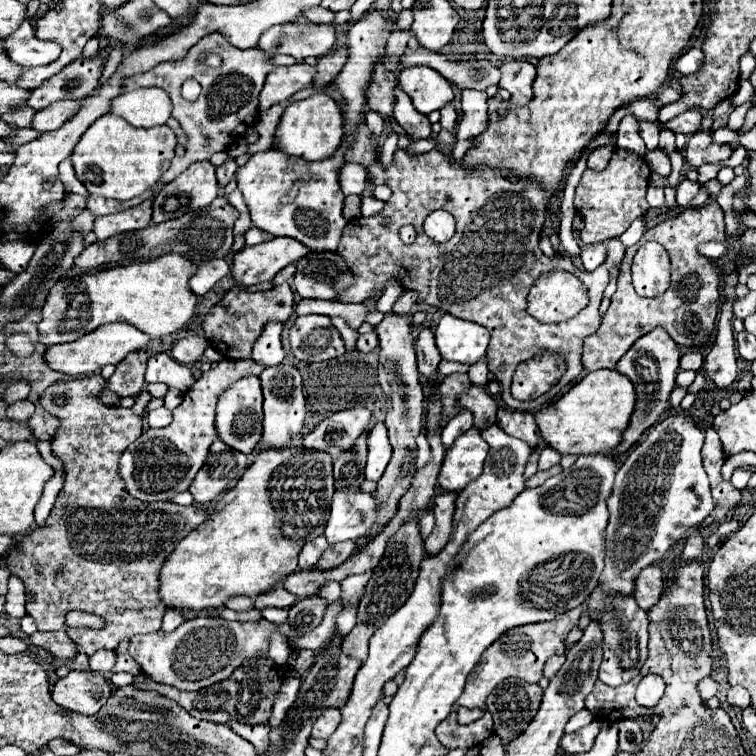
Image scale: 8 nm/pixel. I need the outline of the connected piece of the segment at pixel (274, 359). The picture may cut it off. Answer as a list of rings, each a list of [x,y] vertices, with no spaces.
[[[268,322],[264,326],[264,332],[258,336],[256,344],[252,346],[252,360],[256,360],[262,366],[276,366],[284,360],[284,350],[280,342],[282,324],[280,322]]]

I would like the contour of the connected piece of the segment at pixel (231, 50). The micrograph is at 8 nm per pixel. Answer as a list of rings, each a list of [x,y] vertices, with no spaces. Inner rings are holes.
[[[210,34],[206,36],[204,40],[200,40],[184,60],[178,60],[178,62],[162,62],[158,64],[156,68],[152,68],[150,72],[146,74],[138,74],[134,78],[128,78],[126,80],[126,86],[124,90],[130,90],[130,88],[162,88],[164,92],[168,92],[170,100],[172,100],[172,118],[176,118],[188,138],[188,144],[186,144],[186,154],[182,158],[176,158],[172,162],[172,166],[164,172],[162,180],[152,186],[152,190],[144,192],[144,196],[138,196],[138,198],[132,198],[128,202],[118,202],[118,200],[108,200],[108,198],[102,198],[102,196],[88,196],[88,210],[92,210],[94,216],[102,216],[102,214],[110,214],[110,212],[120,212],[120,210],[128,210],[130,206],[136,206],[148,198],[154,196],[156,190],[160,190],[164,184],[172,182],[188,164],[192,162],[200,162],[200,160],[208,160],[212,158],[212,154],[216,152],[222,152],[222,150],[228,150],[228,146],[242,138],[246,128],[250,128],[256,118],[258,118],[258,94],[262,90],[262,84],[264,84],[264,78],[266,74],[276,68],[272,62],[266,60],[268,54],[258,50],[258,48],[250,48],[250,50],[240,50],[240,48],[234,48],[232,44],[226,42],[224,36],[216,36],[216,34]],[[204,54],[218,54],[222,58],[222,66],[220,68],[210,68],[202,62],[202,56]],[[188,78],[196,78],[198,84],[202,86],[202,92],[198,96],[196,102],[188,102],[180,96],[180,86],[188,80]]]

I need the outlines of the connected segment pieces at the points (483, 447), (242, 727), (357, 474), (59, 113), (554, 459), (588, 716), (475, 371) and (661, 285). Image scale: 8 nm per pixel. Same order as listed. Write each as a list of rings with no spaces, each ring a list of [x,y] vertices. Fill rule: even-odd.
[[[470,428],[458,436],[444,456],[438,486],[444,492],[458,492],[468,482],[476,480],[482,472],[484,458],[488,454],[488,444],[482,440],[478,428]]]
[[[230,720],[228,726],[244,740],[248,740],[250,744],[254,744],[254,748],[258,752],[264,752],[264,748],[268,746],[268,732],[270,732],[270,726],[268,724],[262,724],[262,726],[246,726],[246,724],[240,724],[240,722],[234,722]]]
[[[368,426],[366,432],[362,432],[362,436],[356,440],[356,444],[348,452],[342,452],[334,460],[334,478],[336,478],[338,490],[340,488],[346,492],[360,490],[358,486],[364,482],[364,464],[366,464],[366,452],[368,452],[366,438],[370,430],[372,426]]]
[[[62,100],[62,102],[50,104],[48,108],[42,108],[40,112],[34,114],[32,128],[42,134],[58,130],[68,118],[72,118],[78,112],[80,104],[82,104],[82,100]]]
[[[546,446],[542,452],[540,452],[540,458],[538,458],[538,470],[548,470],[548,468],[552,468],[554,464],[558,464],[560,462],[560,454],[558,452],[554,452],[550,446]]]
[[[586,708],[584,710],[580,710],[578,714],[574,714],[570,720],[568,720],[568,724],[566,724],[566,732],[570,734],[570,732],[576,732],[576,730],[580,730],[582,726],[586,726],[586,724],[590,724],[594,718],[592,718],[592,712],[588,712]]]
[[[486,358],[484,360],[478,360],[476,364],[470,366],[468,370],[468,376],[472,380],[474,386],[480,386],[480,388],[486,388],[488,384],[488,368],[486,368]]]
[[[656,242],[645,243],[640,246],[633,258],[631,274],[638,295],[654,297],[666,292],[668,284],[670,284],[670,258],[668,258],[668,252]],[[646,248],[656,252],[658,258],[654,258]]]

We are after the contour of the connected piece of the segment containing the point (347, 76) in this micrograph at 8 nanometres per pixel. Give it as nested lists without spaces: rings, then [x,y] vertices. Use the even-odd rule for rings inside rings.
[[[372,10],[372,12],[366,12],[362,20],[354,22],[352,28],[348,30],[348,34],[346,34],[346,46],[348,46],[350,56],[348,56],[348,62],[342,68],[342,72],[332,82],[346,100],[346,112],[344,112],[344,122],[346,122],[344,128],[346,130],[352,130],[352,128],[360,126],[362,120],[364,120],[364,112],[362,112],[362,106],[366,104],[366,94],[364,92],[366,92],[366,86],[370,82],[372,70],[380,60],[380,50],[386,46],[386,40],[392,32],[392,24],[394,24],[392,18],[386,20],[386,18],[382,18],[380,12]]]

